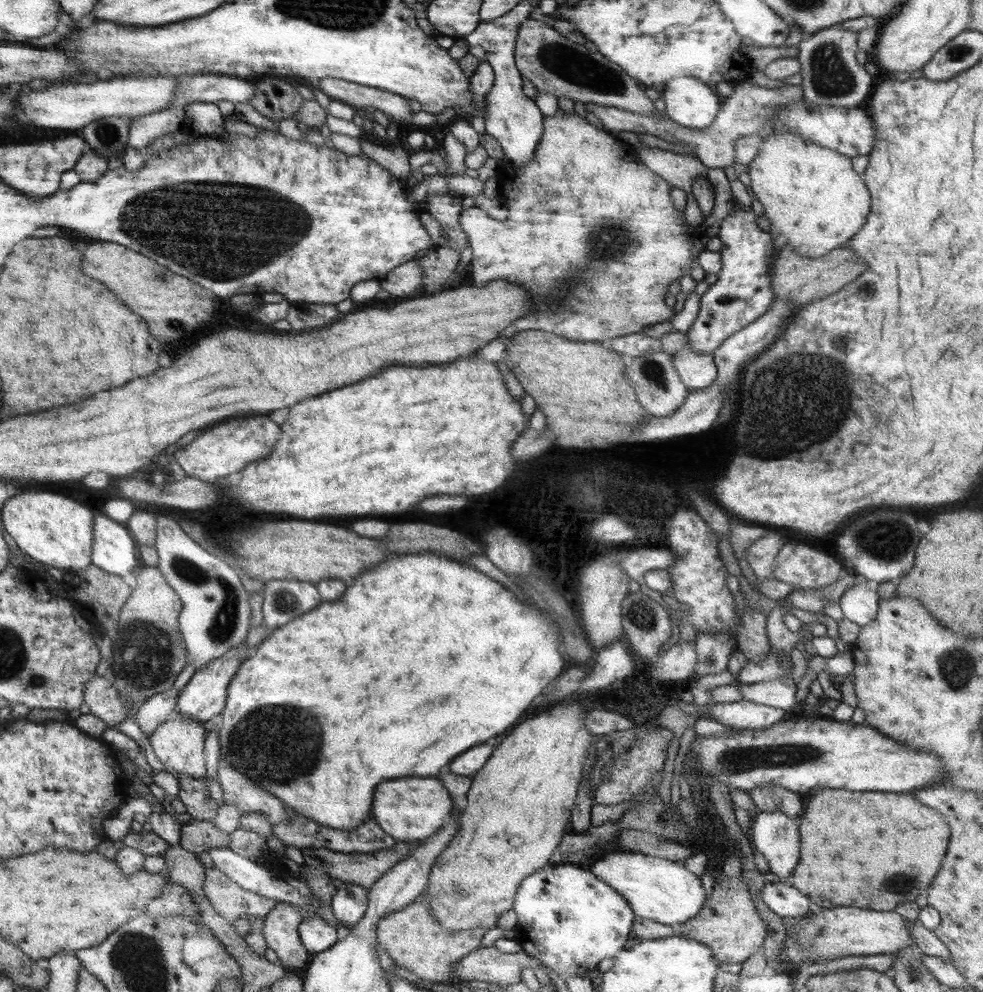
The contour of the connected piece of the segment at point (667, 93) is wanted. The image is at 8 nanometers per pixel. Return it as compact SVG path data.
M691 76L674 77L661 92L661 98L665 102L665 114L691 129L710 126L722 103L722 97L710 85Z

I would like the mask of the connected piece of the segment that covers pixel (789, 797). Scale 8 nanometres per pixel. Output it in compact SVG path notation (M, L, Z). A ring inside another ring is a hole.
M762 785L749 792L752 802L762 812L779 810L788 816L799 818L804 809L802 796L780 785Z

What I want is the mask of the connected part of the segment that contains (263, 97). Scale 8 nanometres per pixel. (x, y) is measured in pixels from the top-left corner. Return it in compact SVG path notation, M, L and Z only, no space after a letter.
M262 76L254 80L257 92L250 104L262 116L273 121L293 118L300 110L304 101L303 96L292 82L278 77Z

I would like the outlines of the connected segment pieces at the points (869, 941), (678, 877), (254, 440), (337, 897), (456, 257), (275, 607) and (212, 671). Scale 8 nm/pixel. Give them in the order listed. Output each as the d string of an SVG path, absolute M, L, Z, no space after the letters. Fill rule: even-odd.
M842 906L842 907L835 907L832 909L820 909L816 914L803 918L799 922L799 925L797 926L795 933L791 936L791 940L793 940L793 942L790 942L790 936L788 936L788 932L787 932L786 945L784 946L784 949L779 955L780 968L778 968L778 973L796 972L796 970L799 971L802 967L804 967L804 963L808 963L808 961L814 961L814 963L816 963L816 961L825 962L826 960L840 959L841 957L845 957L845 956L894 954L895 952L898 952L901 948L907 947L908 945L914 945L911 934L909 934L909 921L906 918L904 918L901 914L898 914L895 910L890 912L882 912L877 910L860 909L854 906Z
M629 851L606 853L590 866L590 873L626 899L636 917L678 927L694 918L706 906L706 890L700 877L685 868L684 862L645 856Z
M250 416L248 418L234 418L224 420L210 426L202 436L193 439L190 444L176 449L173 456L186 472L187 477L196 478L208 483L220 484L222 476L228 476L232 472L244 470L250 462L258 462L266 458L278 438L280 438L280 425L272 422L268 416Z
M346 883L332 896L331 909L339 925L353 927L363 919L367 909L368 889L358 884Z
M434 246L417 261L423 268L423 286L419 289L423 294L433 295L444 288L464 284L469 275L468 267L454 275L454 270L460 262L460 252L450 250L447 246Z
M294 579L269 580L263 592L263 620L272 630L325 601L314 583Z
M241 643L237 647L227 650L224 656L207 662L203 667L200 667L179 692L177 712L181 715L188 715L200 722L216 719L225 710L225 704L228 700L228 688L233 682L233 677L236 676L241 664L253 651L252 647L246 643Z

